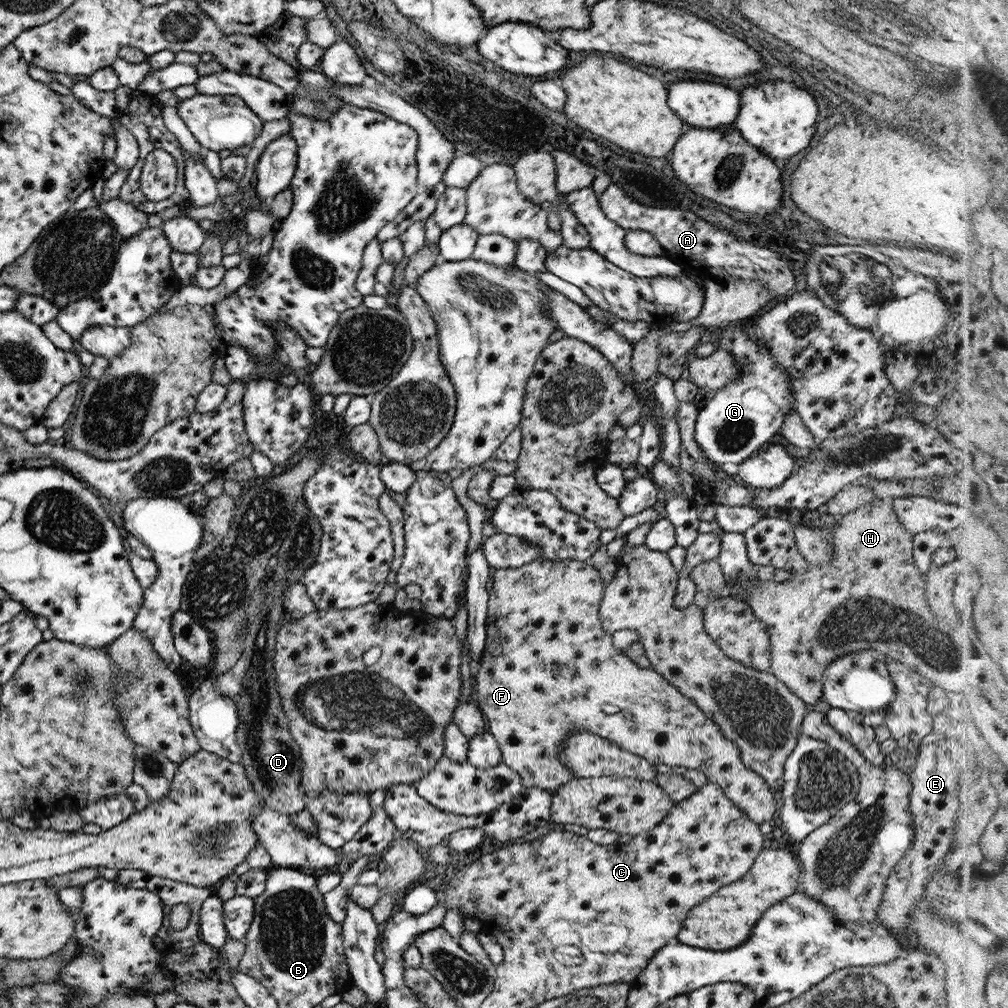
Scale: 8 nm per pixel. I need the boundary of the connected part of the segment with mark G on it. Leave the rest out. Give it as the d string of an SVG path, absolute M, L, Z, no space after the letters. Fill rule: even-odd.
M737 322L735 325L725 323L720 328L722 330L719 341L721 350L733 353L733 360L739 366L739 373L733 377L733 381L729 381L727 385L715 391L715 395L705 403L705 406L697 410L693 439L704 456L711 462L741 464L746 458L772 442L773 438L779 435L783 424L783 415L786 415L789 408L794 406L795 399L791 393L791 388L793 388L791 380L785 371L775 365L773 357L768 353L768 348L765 348L764 344L758 344L756 338L748 338L749 335L752 336L750 323L746 330L741 327L741 322Z

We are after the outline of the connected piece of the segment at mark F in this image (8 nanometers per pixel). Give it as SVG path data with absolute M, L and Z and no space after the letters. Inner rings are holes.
M537 558L517 568L495 569L492 576L490 576L490 580L491 591L488 593L486 619L484 622L485 641L478 667L473 669L472 679L475 684L473 688L477 690L477 708L482 712L486 722L486 731L492 734L497 741L500 750L500 762L512 768L521 777L524 787L541 787L553 794L560 784L573 779L572 772L558 759L558 750L560 749L560 744L573 731L585 731L602 739L610 740L621 750L639 755L653 766L665 764L665 766L670 766L673 770L676 770L678 767L698 770L701 774L704 774L707 781L711 781L718 787L721 787L721 792L755 824L771 822L775 818L773 814L775 814L775 810L778 808L778 798L765 786L764 780L758 773L753 772L740 761L738 748L722 735L720 728L710 718L707 718L697 708L695 703L691 703L689 699L686 699L677 688L672 687L658 672L651 668L637 666L626 654L612 646L610 635L601 628L600 620L598 619L598 608L604 584L600 580L600 574L591 564L586 561L571 559L543 560ZM621 710L629 710L631 712L634 718L633 723L629 723L623 718Z

